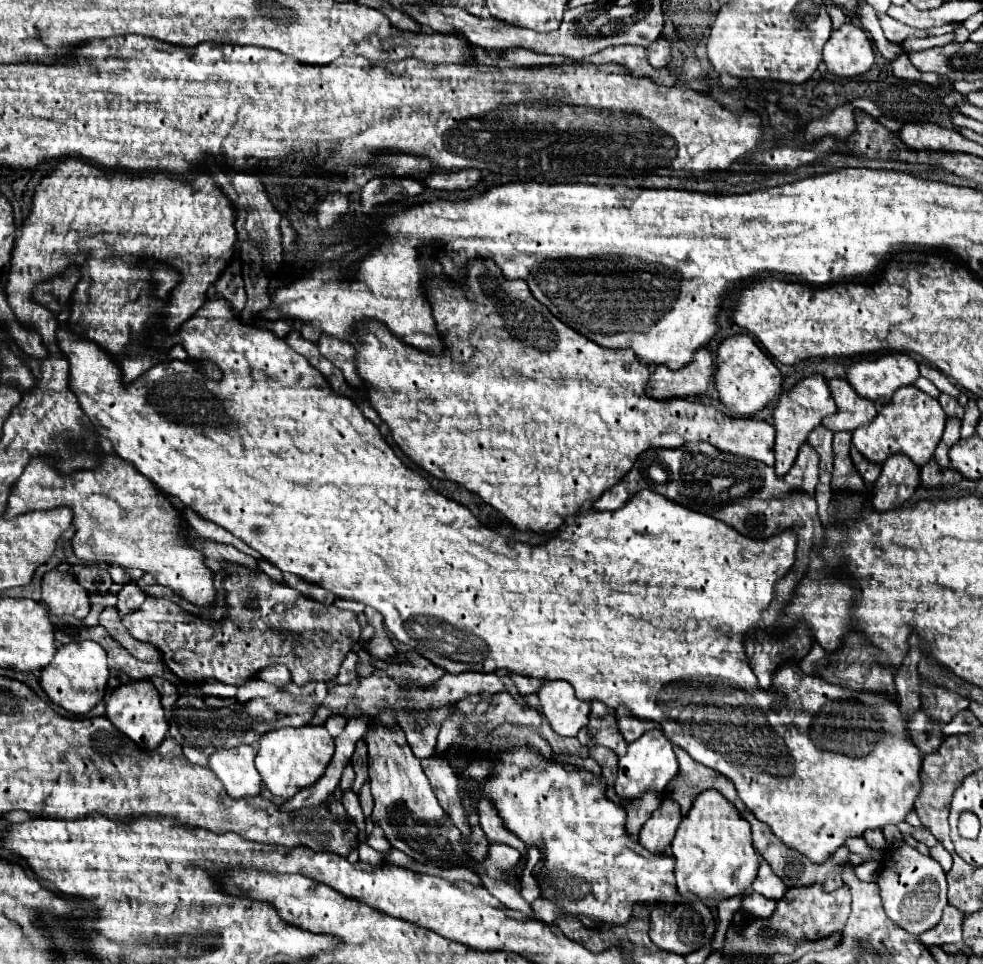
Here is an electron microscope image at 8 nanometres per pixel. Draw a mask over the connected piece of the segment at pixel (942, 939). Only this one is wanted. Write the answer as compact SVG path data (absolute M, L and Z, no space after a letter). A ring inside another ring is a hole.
M948 905L938 927L926 931L926 935L920 935L920 939L924 941L926 947L934 947L934 945L940 947L942 943L956 943L962 939L962 921L964 921L964 913Z

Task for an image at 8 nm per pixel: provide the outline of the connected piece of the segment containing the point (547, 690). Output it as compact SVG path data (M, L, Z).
M544 683L538 693L542 713L558 735L576 737L582 727L586 727L590 715L590 703L582 703L574 695L570 683Z

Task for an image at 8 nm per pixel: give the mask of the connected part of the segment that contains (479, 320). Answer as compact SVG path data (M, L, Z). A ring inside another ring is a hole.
M422 247L422 253L424 253L422 263L426 267L422 283L426 287L426 297L430 299L430 305L432 305L432 315L434 315L434 321L438 327L438 335L442 335L442 341L446 343L446 355L426 355L424 351L414 351L414 347L408 347L408 343L402 343L402 339L396 339L394 335L390 335L390 331L386 331L386 325L378 323L374 319L368 319L366 323L358 323L358 339L356 339L360 345L358 353L356 353L356 373L360 375L360 379L364 383L364 391L368 395L370 405L376 409L380 419L390 427L392 439L402 449L402 453L408 455L418 467L422 467L436 479L456 481L462 487L466 487L468 491L480 495L484 503L488 503L496 511L504 513L520 531L534 531L534 533L546 531L548 533L548 531L558 529L568 517L572 517L578 509L582 509L582 505L592 503L606 489L616 485L620 481L620 477L624 477L630 471L630 467L634 465L634 459L650 447L680 447L680 445L692 443L692 441L706 441L706 443L712 443L714 447L718 447L720 451L758 459L770 467L774 465L774 427L768 421L750 419L750 417L734 419L734 417L728 417L722 411L714 409L712 405L710 407L706 407L706 405L684 407L682 403L650 399L642 389L645 388L650 378L651 369L638 361L635 353L632 353L630 349L622 349L622 351L604 349L604 347L588 341L584 335L576 333L574 329L566 327L540 301L534 299L526 281L506 279L502 275L502 271L498 271L496 263L472 259L470 263L466 263L468 273L466 273L464 281L448 279L446 275L442 275L442 265L438 263L438 259L432 257L436 249L438 247Z

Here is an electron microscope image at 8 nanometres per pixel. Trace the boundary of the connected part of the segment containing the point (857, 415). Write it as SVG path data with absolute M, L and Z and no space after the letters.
M834 377L828 386L837 405L836 413L822 421L830 431L854 431L876 417L876 405L870 399L862 399L846 379Z

